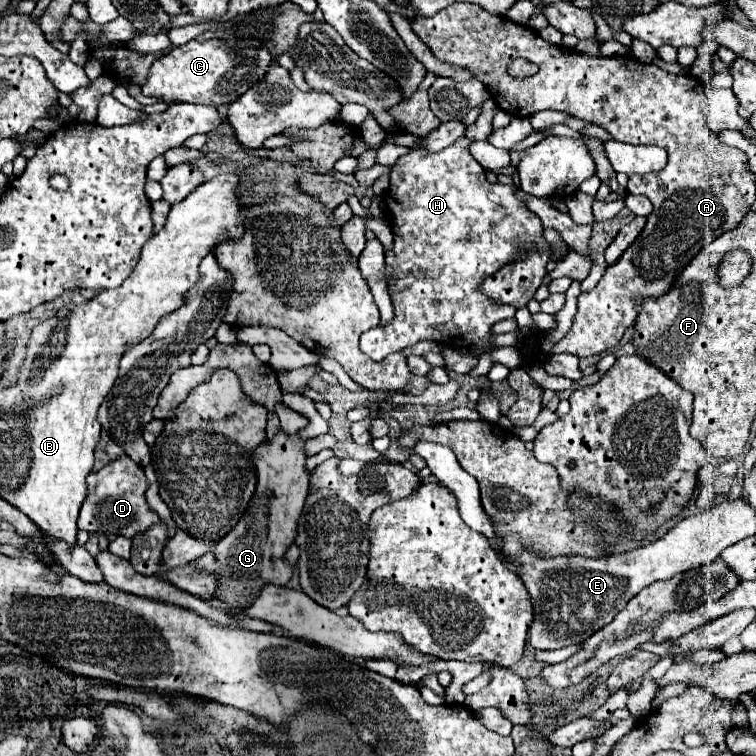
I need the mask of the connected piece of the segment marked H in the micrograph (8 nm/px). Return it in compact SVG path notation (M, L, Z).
M467 137L457 139L451 147L429 153L427 149L411 149L399 157L391 169L391 189L385 193L383 207L399 227L399 235L393 243L393 253L385 255L387 275L395 273L395 289L389 287L395 307L395 319L389 325L377 325L361 335L361 351L373 361L383 361L389 353L413 347L419 341L453 343L455 347L469 347L491 335L491 325L499 319L514 317L515 307L494 303L483 295L481 283L505 263L511 263L519 247L523 249L549 249L543 239L543 227L537 215L533 215L519 199L515 199L515 185L489 183L485 169L469 153L471 141Z

